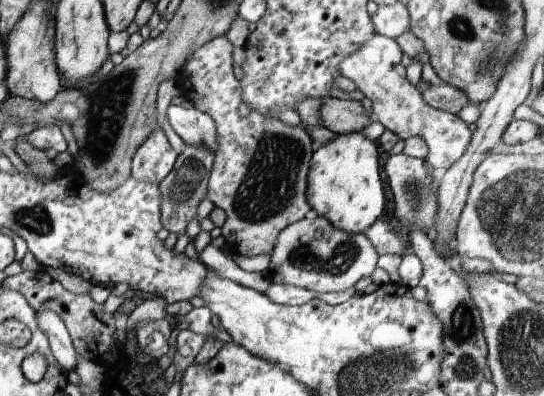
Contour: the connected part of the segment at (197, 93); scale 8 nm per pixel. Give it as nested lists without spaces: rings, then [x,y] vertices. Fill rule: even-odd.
[[[222,35],[196,47],[188,55],[188,60],[182,65],[182,69],[178,71],[176,81],[188,87],[186,99],[193,103],[196,110],[210,115],[216,127],[218,147],[214,153],[214,165],[212,165],[208,187],[210,201],[226,215],[225,223],[220,228],[222,237],[240,256],[270,255],[278,235],[288,225],[304,219],[306,213],[312,209],[307,197],[307,174],[316,145],[304,127],[284,125],[279,119],[264,117],[256,109],[252,109],[246,117],[240,116],[238,109],[244,101],[242,101],[240,81],[234,75],[233,46],[227,37]]]

